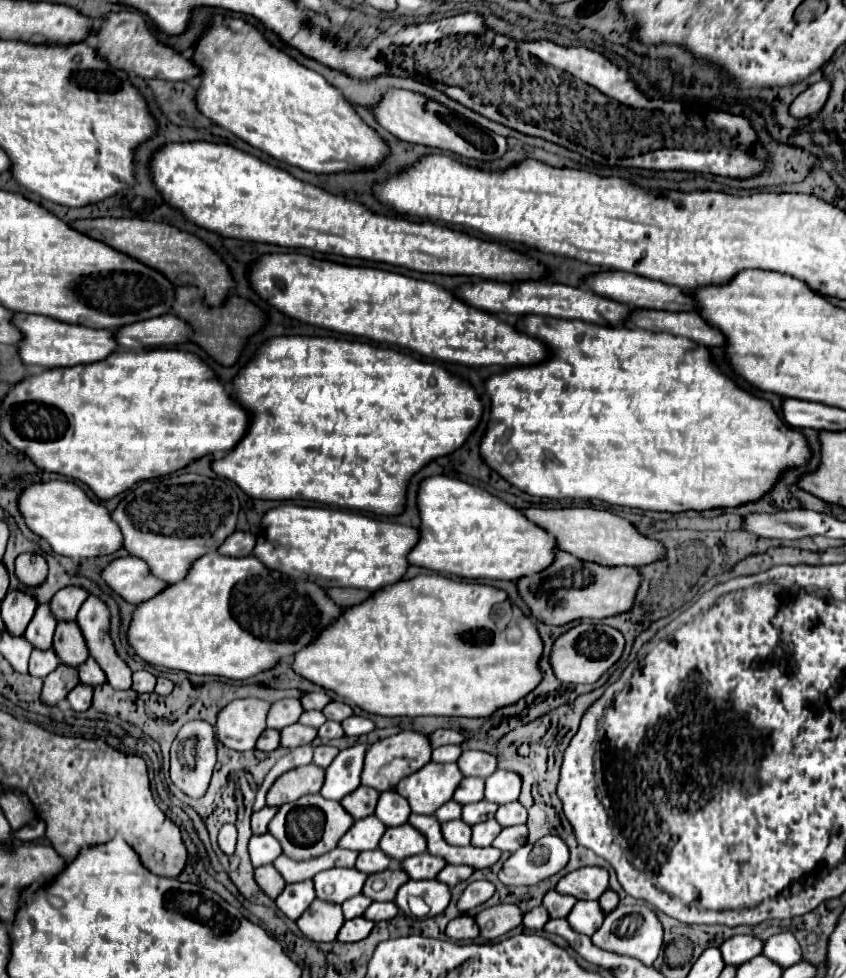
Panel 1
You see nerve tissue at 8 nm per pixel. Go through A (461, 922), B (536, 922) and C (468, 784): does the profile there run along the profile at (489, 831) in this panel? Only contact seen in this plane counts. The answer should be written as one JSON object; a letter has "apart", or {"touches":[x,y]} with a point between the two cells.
{"A":"apart","B":"apart","C":"apart"}

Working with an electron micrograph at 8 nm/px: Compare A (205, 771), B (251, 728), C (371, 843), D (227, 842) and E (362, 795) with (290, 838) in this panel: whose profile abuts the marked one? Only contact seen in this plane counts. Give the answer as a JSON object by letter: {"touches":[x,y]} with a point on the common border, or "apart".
{"A":"apart","B":"apart","C":{"touches":[345,833]},"D":"apart","E":{"touches":[346,810]}}

